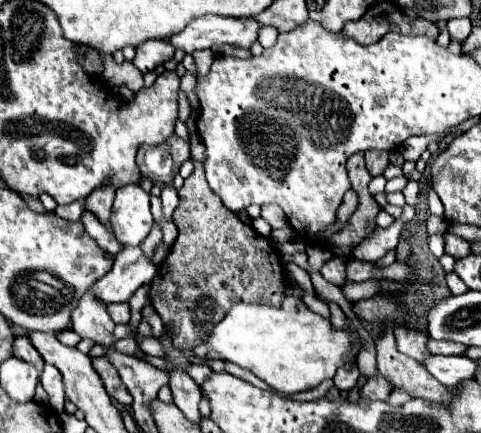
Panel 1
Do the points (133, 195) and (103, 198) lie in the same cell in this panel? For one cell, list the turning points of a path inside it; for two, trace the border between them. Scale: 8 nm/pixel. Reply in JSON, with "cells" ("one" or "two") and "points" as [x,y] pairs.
{"cells":"two","points":[[111,231],[112,226],[110,223],[110,217],[112,214],[112,207],[115,199],[116,189]]}

